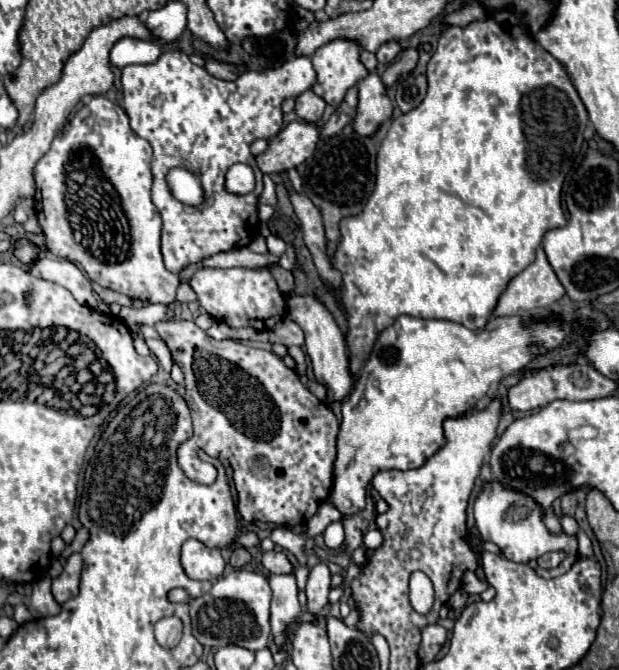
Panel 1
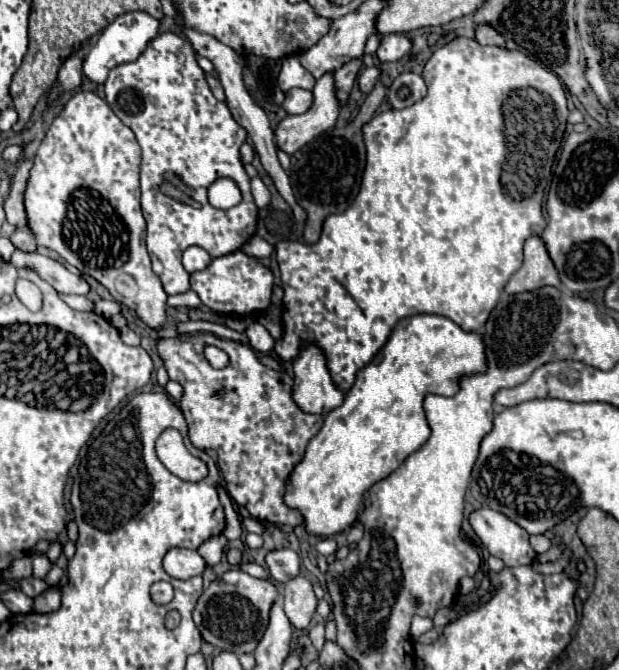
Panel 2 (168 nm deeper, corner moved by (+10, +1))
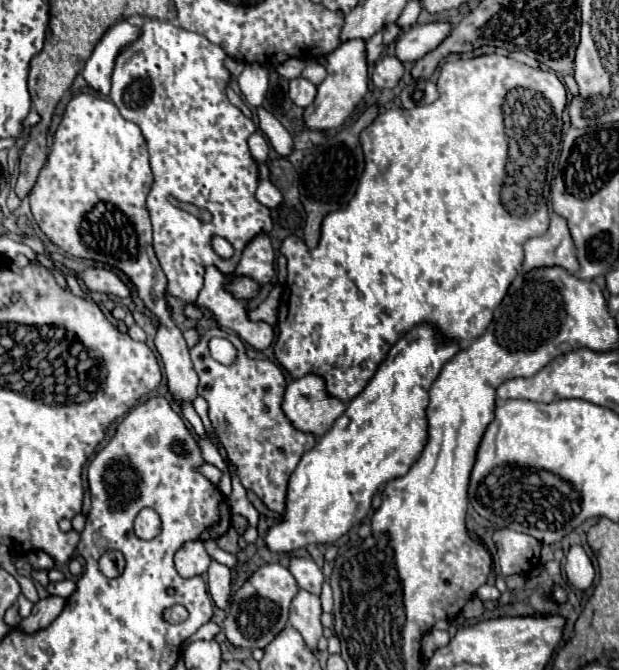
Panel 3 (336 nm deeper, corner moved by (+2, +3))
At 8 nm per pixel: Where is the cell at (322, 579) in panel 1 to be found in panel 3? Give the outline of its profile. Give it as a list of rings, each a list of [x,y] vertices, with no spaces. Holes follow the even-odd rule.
[[[299,589],[291,603],[289,623],[303,635],[309,649],[315,651],[317,639],[323,635],[321,625],[321,599],[315,593]]]

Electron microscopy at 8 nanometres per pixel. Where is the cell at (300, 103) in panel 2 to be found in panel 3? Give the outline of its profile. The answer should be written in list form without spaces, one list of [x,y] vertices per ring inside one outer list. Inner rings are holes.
[[[303,77],[291,79],[289,97],[297,107],[309,107],[315,101],[315,95],[317,95],[317,87],[311,81],[307,81]]]

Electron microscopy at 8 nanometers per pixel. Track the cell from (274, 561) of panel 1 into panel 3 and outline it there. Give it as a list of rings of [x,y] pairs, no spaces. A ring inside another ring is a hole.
[[[291,557],[289,561],[289,571],[291,575],[295,577],[297,585],[301,589],[307,589],[315,595],[321,593],[321,585],[325,581],[321,569],[311,561],[311,559],[305,559],[305,557]]]

